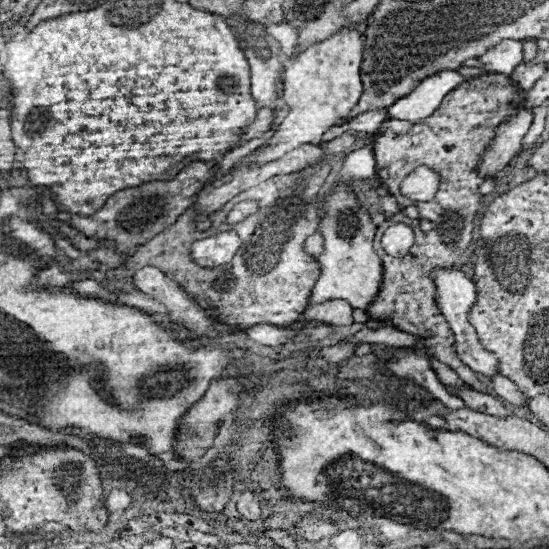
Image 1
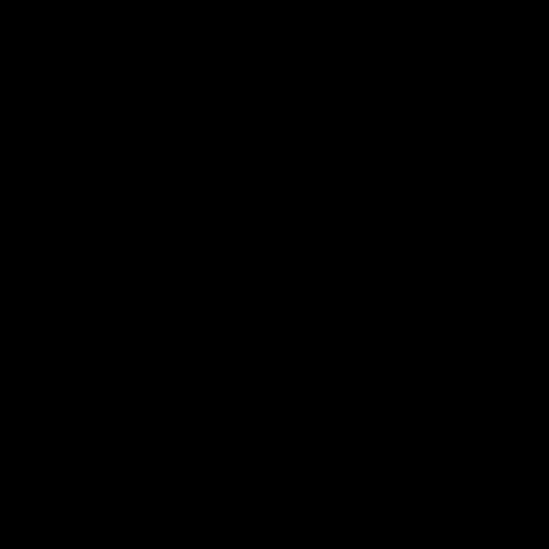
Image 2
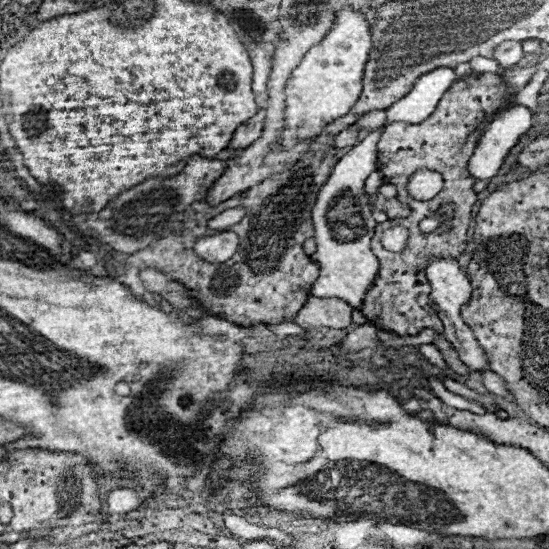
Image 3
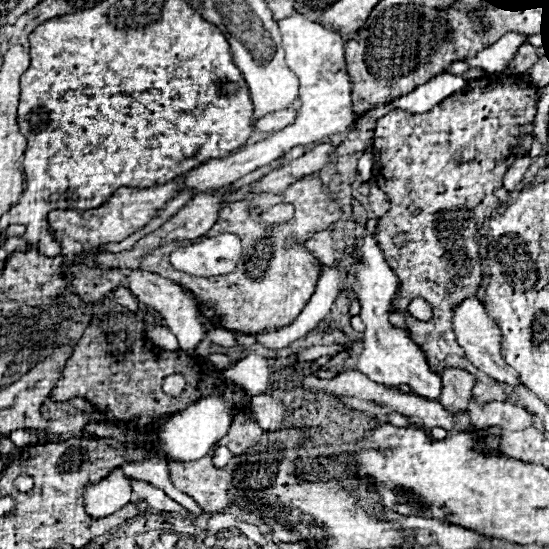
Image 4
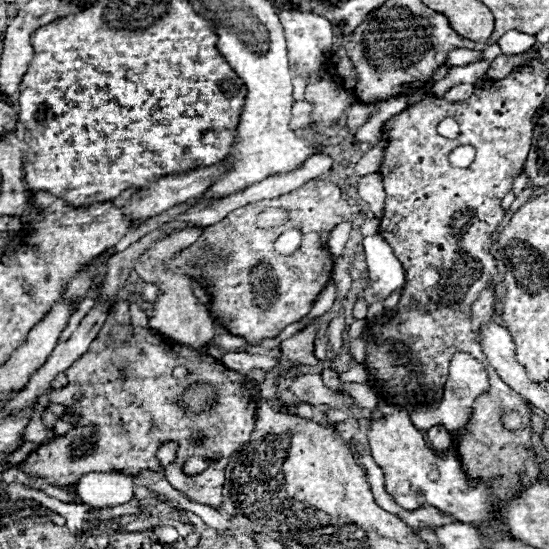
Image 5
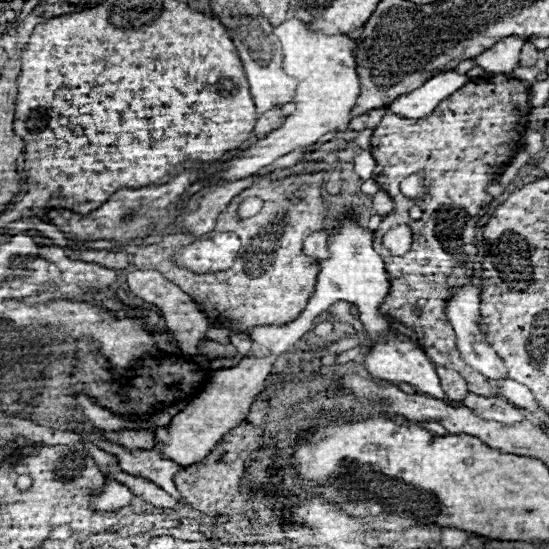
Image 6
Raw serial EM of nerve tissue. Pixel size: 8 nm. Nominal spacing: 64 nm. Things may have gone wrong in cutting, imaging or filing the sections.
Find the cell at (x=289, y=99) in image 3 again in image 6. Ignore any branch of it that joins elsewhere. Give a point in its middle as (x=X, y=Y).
(x=328, y=88)

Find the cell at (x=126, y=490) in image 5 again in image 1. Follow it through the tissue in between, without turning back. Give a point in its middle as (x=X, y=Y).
(x=118, y=499)

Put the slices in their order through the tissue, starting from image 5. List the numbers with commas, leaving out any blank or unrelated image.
5, 4, 6, 1, 3

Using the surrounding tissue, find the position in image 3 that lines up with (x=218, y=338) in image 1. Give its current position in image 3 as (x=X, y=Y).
(x=218, y=338)

